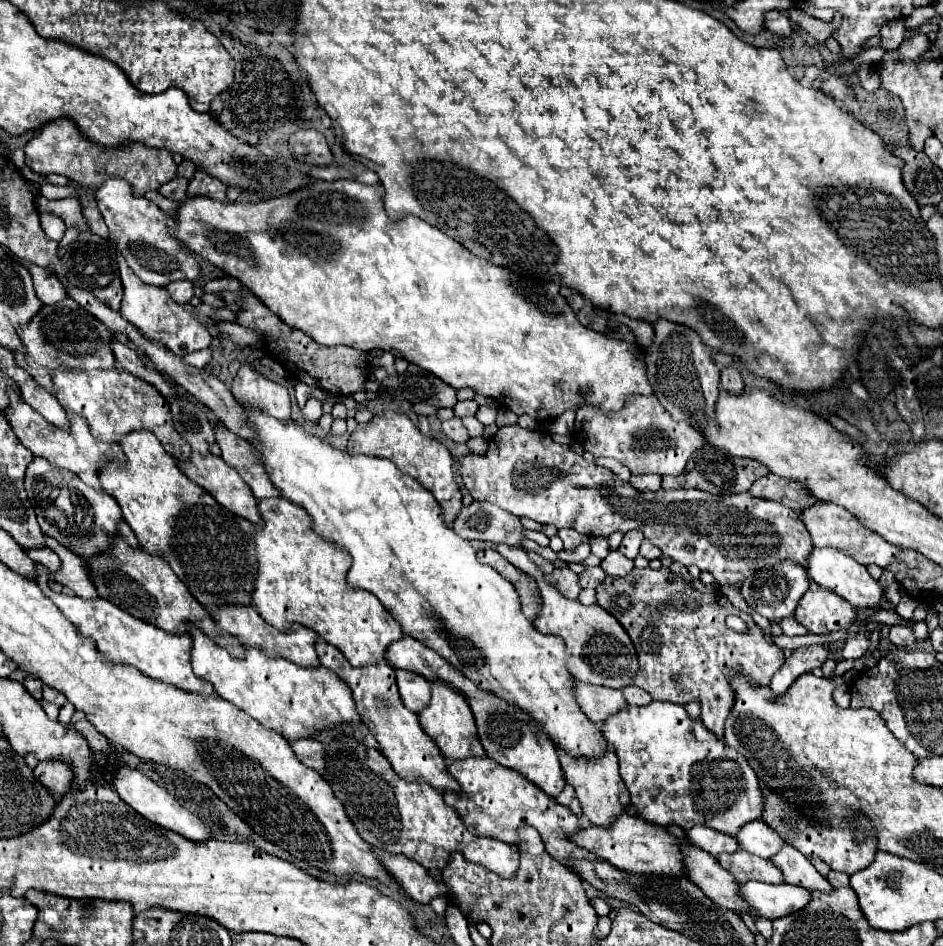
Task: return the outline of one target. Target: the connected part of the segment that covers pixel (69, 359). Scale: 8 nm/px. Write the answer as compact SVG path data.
M70 297L62 299L56 305L44 305L32 317L30 325L18 327L18 337L24 345L24 351L14 351L16 363L26 369L32 379L48 393L54 393L52 369L112 369L116 365L114 355L110 353L112 333L90 313L82 313L82 307Z

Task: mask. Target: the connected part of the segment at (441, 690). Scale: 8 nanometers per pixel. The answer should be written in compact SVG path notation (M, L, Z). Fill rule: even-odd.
M432 681L430 703L418 713L418 719L420 719L422 729L436 741L436 745L440 747L444 757L464 759L468 755L470 757L484 755L482 745L478 741L478 735L476 735L476 725L474 725L474 717L470 713L470 707L468 707L466 699L462 697L462 693L454 691L450 685L442 683L442 681Z

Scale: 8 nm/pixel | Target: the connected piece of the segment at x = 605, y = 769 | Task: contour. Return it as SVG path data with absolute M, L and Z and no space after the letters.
M556 745L556 753L558 753L560 765L562 765L566 783L576 789L576 797L582 805L582 811L590 819L592 825L608 827L620 813L624 813L626 805L630 803L630 795L618 773L618 759L616 759L614 751L606 751L600 757L586 759L586 757L572 757L560 745Z

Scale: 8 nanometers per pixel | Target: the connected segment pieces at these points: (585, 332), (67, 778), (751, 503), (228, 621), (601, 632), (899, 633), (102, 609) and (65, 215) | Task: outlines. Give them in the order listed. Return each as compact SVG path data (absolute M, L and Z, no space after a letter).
M338 179L338 181L314 181L306 187L300 187L292 193L260 199L256 203L220 203L210 197L190 197L180 201L176 213L176 233L174 237L186 245L190 251L200 255L202 259L210 261L230 277L238 279L242 285L246 285L272 313L276 313L282 321L292 325L294 329L304 331L314 341L322 345L348 345L360 351L370 349L384 349L394 353L394 357L402 357L410 363L416 363L418 367L434 373L436 377L444 379L454 389L472 387L476 393L482 393L486 397L494 397L502 407L510 407L516 415L528 413L536 421L554 419L562 415L566 409L580 407L584 403L588 405L602 405L608 399L608 411L618 411L622 407L622 401L626 399L626 393L652 393L652 387L646 377L646 365L644 357L640 353L638 345L630 345L620 339L606 337L602 333L590 331L576 319L576 313L568 305L568 301L560 295L558 283L540 283L532 279L524 279L504 267L498 267L486 259L480 259L472 255L464 245L444 235L440 229L432 227L430 223L422 221L416 215L406 215L400 221L392 221L384 213L382 205L382 189L380 185L364 185L354 179Z
M58 759L58 761L40 761L36 767L34 767L34 777L54 789L54 793L58 793L58 797L62 797L66 791L70 791L70 783L74 779L74 769L70 767L70 763Z
M518 423L504 425L490 439L486 455L466 455L458 467L464 487L474 499L484 499L498 505L516 517L530 517L542 525L572 527L584 535L612 535L614 531L640 529L644 537L660 547L660 551L682 563L684 567L696 565L700 571L710 571L718 585L740 587L744 577L780 559L790 559L806 565L806 553L812 549L810 533L796 511L778 503L752 497L748 491L736 495L712 495L698 489L676 491L636 491L630 483L620 481L610 469L586 461L568 445L558 445L546 431L522 429Z
M222 605L222 607L216 607L212 611L212 617L214 621L218 621L218 625L228 631L230 635L238 637L242 643L246 645L258 645L258 649L264 649L266 653L274 653L274 655L282 655L286 657L288 661L294 661L302 667L314 667L314 665L320 665L318 661L318 655L316 655L316 649L314 649L314 641L316 641L316 633L310 631L308 627L304 625L292 625L288 631L278 631L276 627L268 625L254 607L250 605Z
M498 545L496 551L508 559L514 567L524 571L526 575L534 577L538 583L538 591L542 597L542 607L538 617L532 621L534 627L542 633L552 633L560 635L564 645L566 645L566 667L570 673L574 673L574 679L592 683L592 685L602 685L610 689L622 689L626 685L632 685L632 677L638 671L638 661L636 661L636 651L634 645L624 631L624 627L600 605L582 605L580 601L566 599L558 589L546 581L542 569L534 565L526 551L522 547L510 547L510 545Z
M894 625L890 629L890 641L896 645L896 647L914 647L916 643L916 637L914 637L914 631L910 625Z
M48 591L46 593L54 605L58 609L62 609L62 615L68 617L74 625L78 625L78 629L82 631L82 635L94 639L96 647L100 649L100 653L114 661L114 663L130 663L136 669L140 669L142 673L146 673L148 677L166 681L170 685L176 685L180 689L186 691L194 691L200 695L212 695L214 689L208 681L202 681L202 677L196 677L192 673L192 665L190 665L190 635L170 635L168 631L162 631L160 627L140 621L136 617L132 617L130 613L114 607L110 601L96 597L96 599L82 599L78 595L64 595L64 593L54 593Z
M40 195L36 199L36 205L38 205L38 211L50 211L50 213L56 213L58 217L62 217L67 227L80 227L80 232L90 231L82 215L79 201L75 197L60 199L60 201L48 201Z

